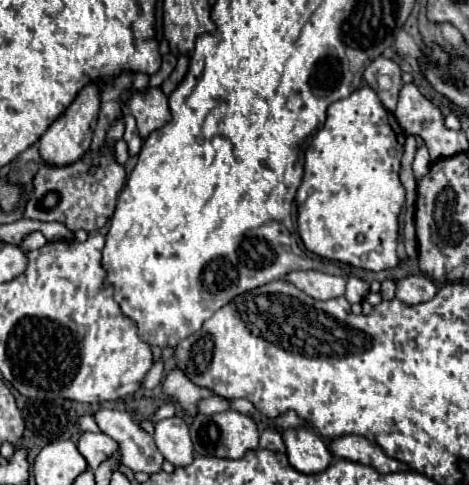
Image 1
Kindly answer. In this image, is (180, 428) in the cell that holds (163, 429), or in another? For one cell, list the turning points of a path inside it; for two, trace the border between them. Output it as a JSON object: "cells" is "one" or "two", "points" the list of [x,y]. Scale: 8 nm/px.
{"cells":"one","points":[[171,432]]}

